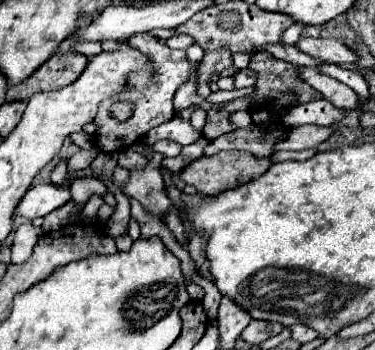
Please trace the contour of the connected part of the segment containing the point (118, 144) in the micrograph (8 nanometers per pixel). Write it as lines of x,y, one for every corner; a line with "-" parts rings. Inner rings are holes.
137,34
137,36
131,38
131,44
133,44
133,48
137,48
143,54
153,58
155,72
133,72
129,76
131,90
125,92
123,100
133,102
135,104
135,112
127,120
113,118
111,112
109,112
109,104
107,102
103,102
99,106
99,112
97,112
97,118
95,118
95,124
99,126
99,132
95,134
95,142
99,142
99,148
103,152
121,152
127,146
131,146
133,142
141,140
151,128
171,120
173,118
173,96
175,96
177,88
189,80
189,76
191,76
191,72
195,68
189,62
189,58
187,58
187,54
183,50
171,50
165,44
161,44
159,38
155,38
151,34
-
157,92
161,92
161,100
159,100

